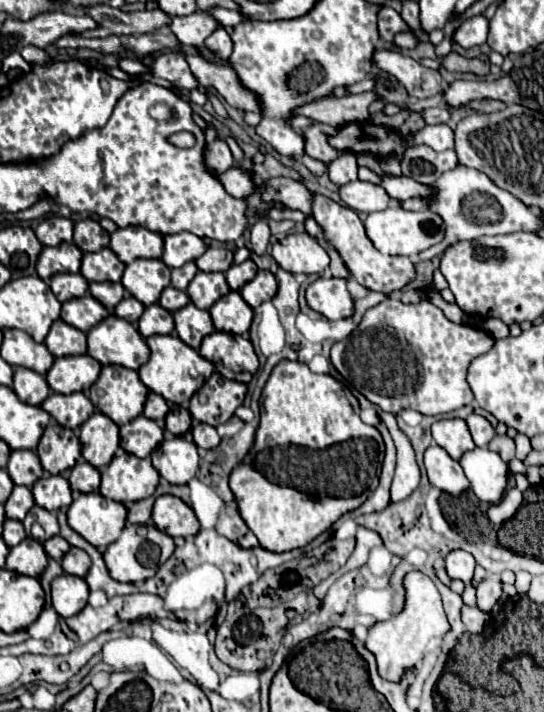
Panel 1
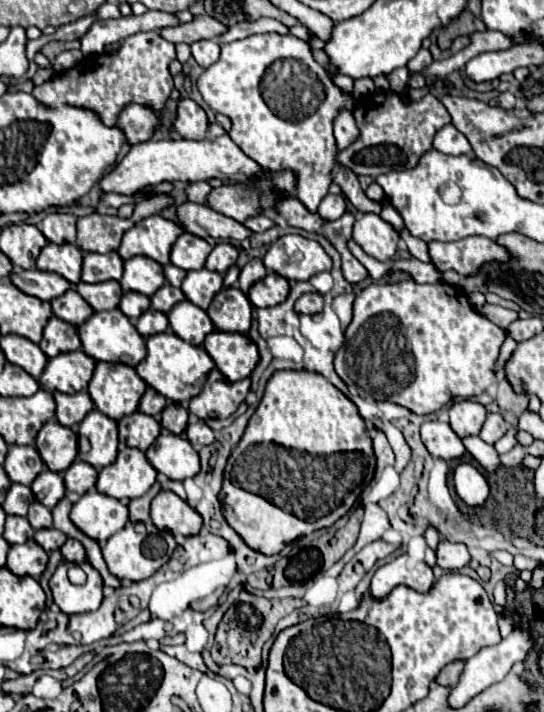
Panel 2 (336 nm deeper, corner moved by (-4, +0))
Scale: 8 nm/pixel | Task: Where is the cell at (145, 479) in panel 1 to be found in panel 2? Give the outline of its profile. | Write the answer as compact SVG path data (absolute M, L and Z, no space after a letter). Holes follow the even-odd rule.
M123 447L117 455L117 461L101 469L97 477L97 491L115 499L135 499L147 493L147 489L155 483L157 471L149 461L145 461L145 453L133 447Z

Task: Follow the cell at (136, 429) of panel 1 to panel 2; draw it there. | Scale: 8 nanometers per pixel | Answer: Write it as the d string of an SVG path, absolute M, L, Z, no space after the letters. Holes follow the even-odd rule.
M135 411L129 417L119 419L117 423L119 423L119 439L125 441L129 447L137 447L141 451L145 451L161 431L161 425L141 411Z

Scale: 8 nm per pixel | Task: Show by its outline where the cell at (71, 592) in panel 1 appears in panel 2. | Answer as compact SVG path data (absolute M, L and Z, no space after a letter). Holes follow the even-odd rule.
M61 561L57 571L49 581L55 603L65 613L87 613L95 611L103 601L103 581L97 569L93 569L87 561L87 585L73 585L67 579L67 561Z

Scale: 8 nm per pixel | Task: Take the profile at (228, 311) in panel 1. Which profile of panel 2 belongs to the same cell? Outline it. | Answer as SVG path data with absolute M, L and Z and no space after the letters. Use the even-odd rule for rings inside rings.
M235 287L221 289L207 309L217 331L247 333L251 327L251 303L245 293Z

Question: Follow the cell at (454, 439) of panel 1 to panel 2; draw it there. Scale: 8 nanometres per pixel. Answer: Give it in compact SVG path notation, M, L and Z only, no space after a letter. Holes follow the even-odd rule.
M463 399L463 401L453 403L453 407L449 409L449 423L451 423L453 431L463 439L467 435L479 435L485 415L487 415L487 411L481 403Z

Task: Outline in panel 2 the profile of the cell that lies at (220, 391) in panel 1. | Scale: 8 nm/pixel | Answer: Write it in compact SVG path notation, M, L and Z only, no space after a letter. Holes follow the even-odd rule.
M213 369L207 377L207 383L203 385L203 391L191 399L189 411L199 419L225 419L235 413L235 409L245 401L249 385L251 379L233 383L219 369Z

